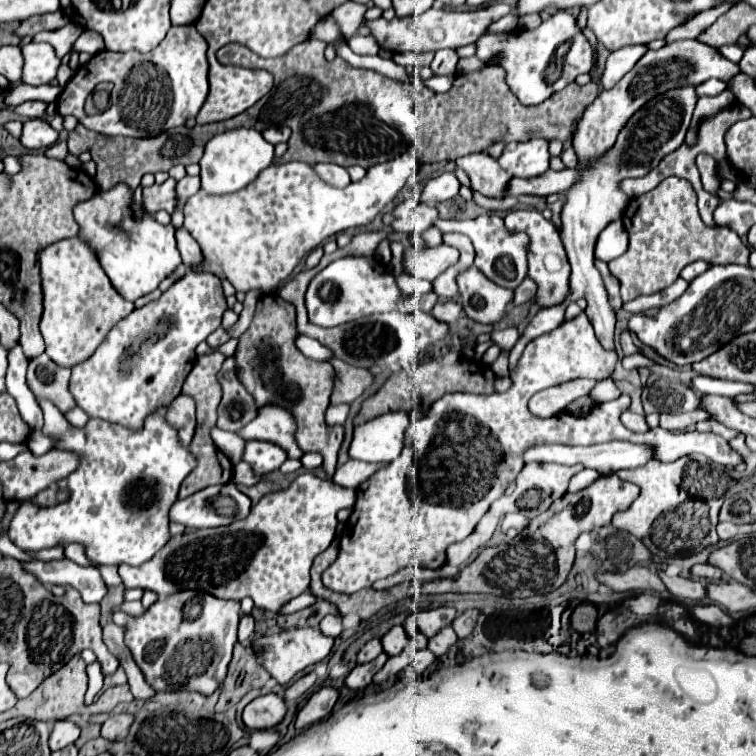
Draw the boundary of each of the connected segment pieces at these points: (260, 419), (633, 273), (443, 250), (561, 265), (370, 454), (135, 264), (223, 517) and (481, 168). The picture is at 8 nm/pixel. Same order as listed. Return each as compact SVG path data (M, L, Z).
M269 403L269 405L263 405L259 409L259 415L237 435L245 439L275 443L287 451L289 459L301 459L303 451L297 445L295 431L297 431L297 419L293 417L293 413L289 413L285 407L277 403Z
M667 177L649 193L633 201L623 213L623 225L629 233L629 249L625 255L609 261L609 271L621 283L623 303L633 301L639 295L653 295L667 289L681 273L681 269L697 259L711 265L717 263L741 263L747 265L749 247L741 243L737 233L727 227L707 227L697 211L697 193L689 181L679 177Z
M449 245L429 247L429 249L423 249L423 251L407 247L405 263L407 263L407 269L415 277L435 281L447 267L457 263L457 257L459 257L457 249L449 247Z
M516 209L509 211L505 217L505 225L509 231L525 231L531 237L531 245L529 245L529 277L537 281L539 289L537 289L537 297L535 301L541 303L543 307L551 307L561 303L567 293L569 293L569 275L571 275L571 265L565 257L565 247L561 241L561 235L555 225L547 219L543 219L543 215L537 210Z
M385 413L355 427L349 447L351 459L369 463L391 463L405 449L405 433L409 429L407 413Z
M117 185L109 191L97 191L93 199L75 207L75 219L81 227L79 237L97 249L99 261L113 287L121 297L135 301L141 295L155 291L159 283L175 273L183 261L175 243L175 227L159 225L149 213L145 219L137 221L131 211L131 199L133 191L125 185Z
M229 481L227 485L211 485L211 487L205 487L193 495L189 495L187 499L179 499L171 507L169 519L175 523L181 523L185 527L191 527L191 529L205 529L205 527L221 527L221 525L229 525L237 519L245 519L249 515L249 509L251 509L249 497L243 495L233 481Z
M471 153L463 155L457 161L457 167L461 167L469 179L473 189L487 197L503 197L507 189L507 181L511 175L497 165L497 159L493 159L489 153Z

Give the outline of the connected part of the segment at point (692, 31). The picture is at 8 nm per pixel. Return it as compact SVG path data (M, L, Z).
M721 5L721 7L715 7L711 11L705 11L705 13L697 13L695 17L691 17L687 23L671 29L665 37L667 43L673 43L673 41L681 41L681 39L693 39L697 35L701 35L701 31L705 31L719 15L723 15L731 5Z

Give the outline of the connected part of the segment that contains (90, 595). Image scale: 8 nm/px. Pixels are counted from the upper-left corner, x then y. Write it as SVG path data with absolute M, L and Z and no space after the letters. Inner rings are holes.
M59 559L59 561L33 561L33 563L21 563L23 569L31 571L43 585L63 585L63 587L73 587L75 591L81 593L85 603L99 603L107 587L101 579L99 569L91 565L77 565L69 559Z

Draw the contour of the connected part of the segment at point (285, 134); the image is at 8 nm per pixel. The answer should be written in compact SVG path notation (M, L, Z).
M283 127L283 129L265 129L263 135L265 135L265 139L267 139L269 143L277 145L277 143L285 143L285 141L289 139L291 129L287 129L287 127Z

